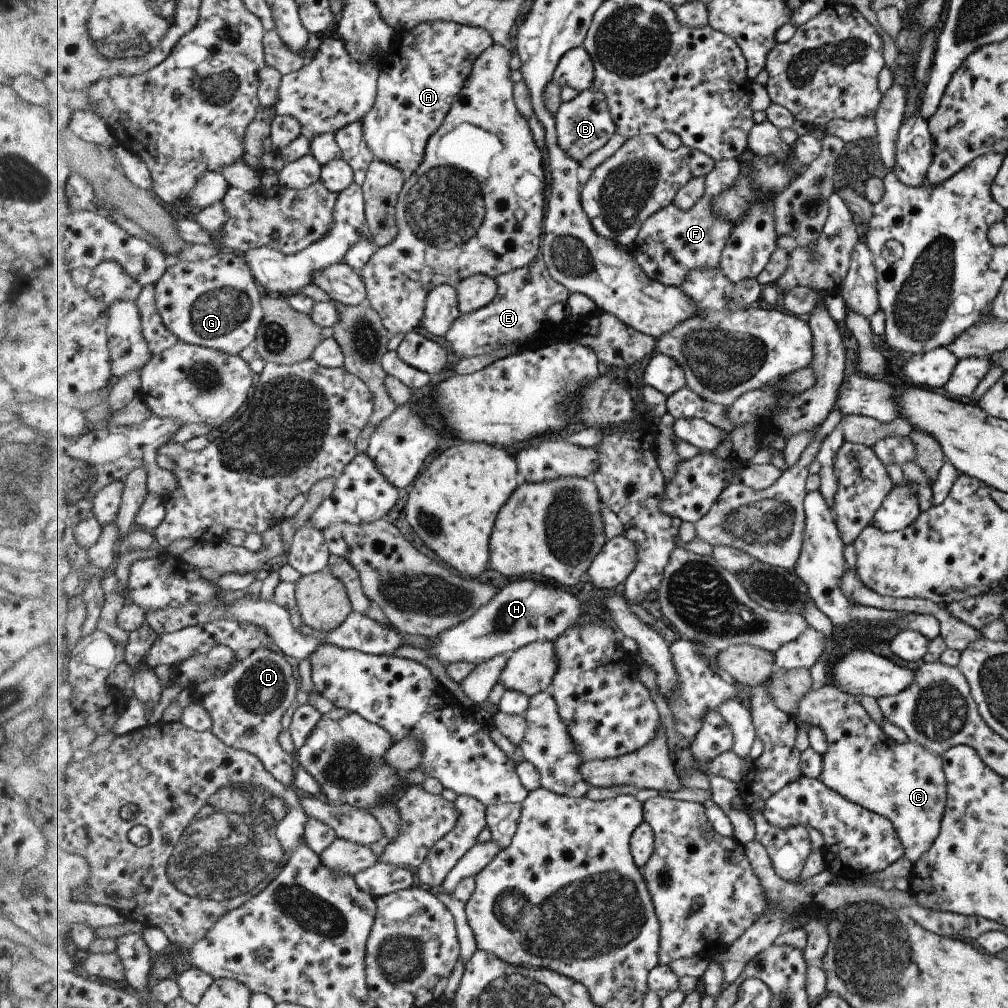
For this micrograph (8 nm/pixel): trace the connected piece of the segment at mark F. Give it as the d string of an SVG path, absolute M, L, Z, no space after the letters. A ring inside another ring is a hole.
M740 159L716 161L714 169L706 176L706 191L701 200L691 210L681 210L677 205L669 205L655 213L642 226L637 240L632 244L632 253L644 271L665 286L681 287L690 270L719 269L727 243L735 225L720 219L714 212L716 198L731 188L742 172Z

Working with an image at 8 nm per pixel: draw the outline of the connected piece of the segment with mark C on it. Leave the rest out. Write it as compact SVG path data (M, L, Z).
M827 684L811 689L798 703L798 711L794 718L799 724L807 722L816 726L826 738L826 751L821 755L818 779L843 798L887 818L898 834L903 855L914 863L938 835L945 810L946 780L941 757L909 740L903 744L895 743L869 718L858 698L837 690L833 685Z

